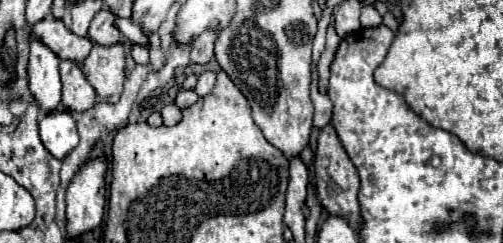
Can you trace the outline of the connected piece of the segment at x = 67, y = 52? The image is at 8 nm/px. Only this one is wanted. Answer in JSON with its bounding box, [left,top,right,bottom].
[33,18,93,64]

